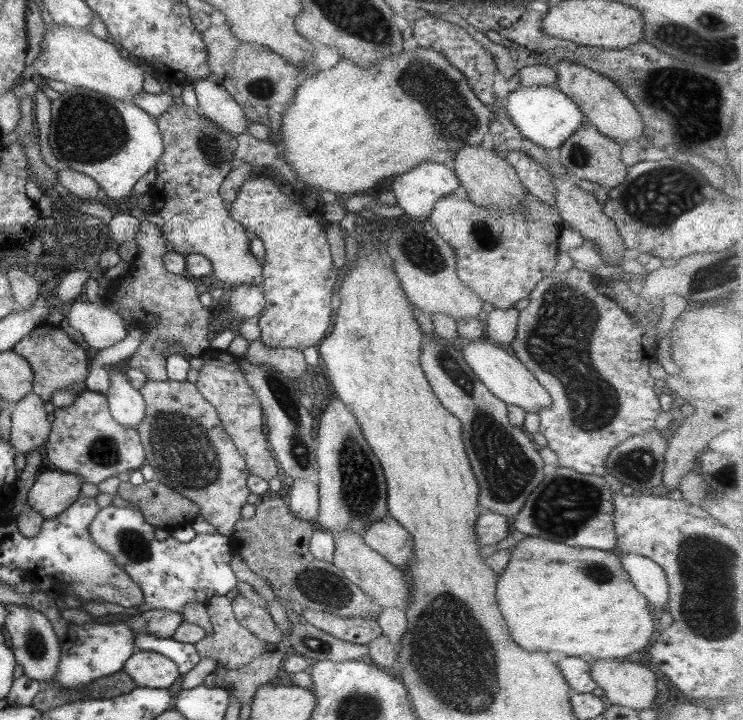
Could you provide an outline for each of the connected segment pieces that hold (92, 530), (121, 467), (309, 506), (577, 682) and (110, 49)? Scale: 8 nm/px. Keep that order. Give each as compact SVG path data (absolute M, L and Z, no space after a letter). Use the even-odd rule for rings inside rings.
M105 506L95 513L93 520L88 524L91 542L106 552L141 590L143 600L135 606L139 612L149 609L165 609L181 614L185 604L189 604L189 602L205 604L211 597L224 596L235 586L236 576L229 564L228 536L213 531L211 534L196 534L193 539L181 543L170 536L164 540L156 540L153 537L153 530L154 527L145 522L144 516L137 507Z
M81 391L71 406L56 408L50 417L51 430L46 438L46 456L55 470L76 474L84 482L99 484L104 478L120 472L138 469L144 462L144 450L136 429L125 429L117 424L110 415L108 402L104 395L94 391Z
M314 479L292 480L288 488L288 509L295 518L305 521L315 520L318 509L318 488Z
M566 657L557 660L557 669L563 675L571 693L591 693L593 688L596 687L596 682L593 682L589 674L588 662L590 660L593 659L587 659L586 657Z
M54 24L51 29L44 29L40 53L30 65L24 67L21 74L24 81L29 81L32 74L38 74L44 79L87 88L115 100L131 101L142 90L145 77L150 76L149 72L131 63L115 43L103 41L83 28L74 29L63 24Z

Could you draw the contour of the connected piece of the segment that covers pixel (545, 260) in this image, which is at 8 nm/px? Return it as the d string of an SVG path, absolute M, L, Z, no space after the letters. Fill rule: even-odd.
M451 193L435 201L428 217L431 227L453 249L458 280L482 302L501 310L513 307L521 298L528 298L537 283L553 271L558 254L557 239L562 221L556 208L539 202L532 194L526 196L523 204L521 211L491 211L475 206L466 196Z

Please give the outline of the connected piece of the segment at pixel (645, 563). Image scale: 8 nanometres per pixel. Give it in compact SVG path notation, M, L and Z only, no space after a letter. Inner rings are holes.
M618 554L636 591L647 598L653 608L664 609L668 602L668 584L660 566L638 554Z

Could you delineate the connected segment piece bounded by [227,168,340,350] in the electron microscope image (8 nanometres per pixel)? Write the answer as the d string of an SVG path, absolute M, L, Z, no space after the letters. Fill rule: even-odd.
M253 168L253 172L249 174L249 178L241 184L239 192L237 192L235 200L227 207L229 210L229 219L239 223L241 227L251 236L257 237L264 246L264 255L261 260L262 263L262 282L260 285L261 291L263 291L264 305L261 315L258 319L258 327L260 328L259 340L266 347L279 347L279 348L296 348L297 350L302 350L307 348L307 346L317 346L325 334L325 330L329 328L331 324L331 307L329 307L329 302L331 300L331 295L335 293L337 285L340 281L340 272L337 268L333 266L331 262L331 257L329 255L329 245L327 244L327 239L325 239L325 230L328 223L323 220L321 210L307 210L303 203L300 202L300 196L296 203L293 203L291 199L285 197L277 186L273 183L273 180L266 176L264 173L260 174L259 169Z

